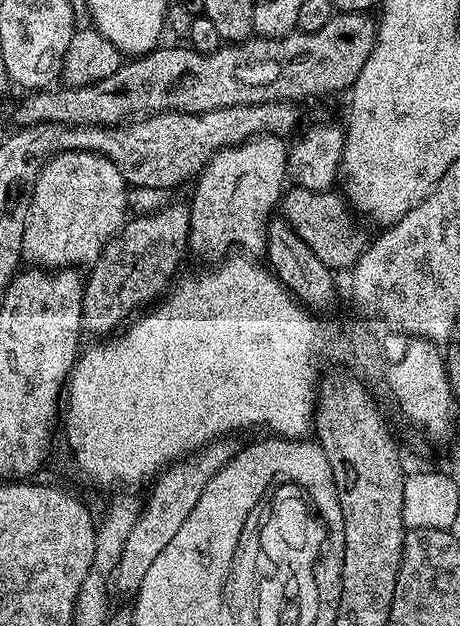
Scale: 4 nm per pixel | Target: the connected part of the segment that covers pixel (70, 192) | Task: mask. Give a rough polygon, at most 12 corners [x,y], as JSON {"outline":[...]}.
{"outline":[[89,150],[39,172],[22,259],[85,268],[127,221],[119,168]]}

